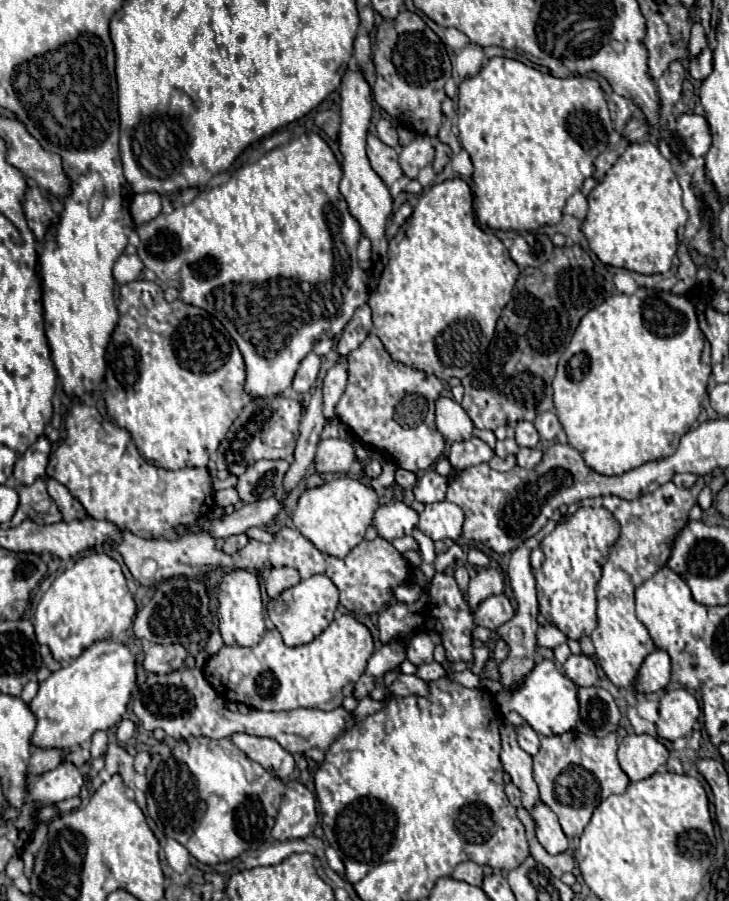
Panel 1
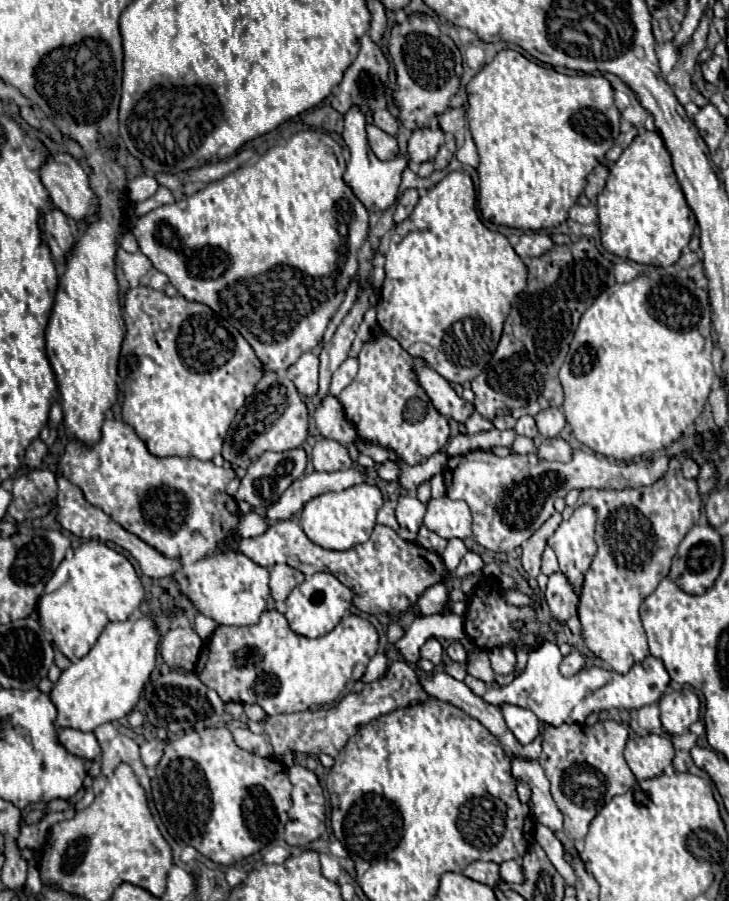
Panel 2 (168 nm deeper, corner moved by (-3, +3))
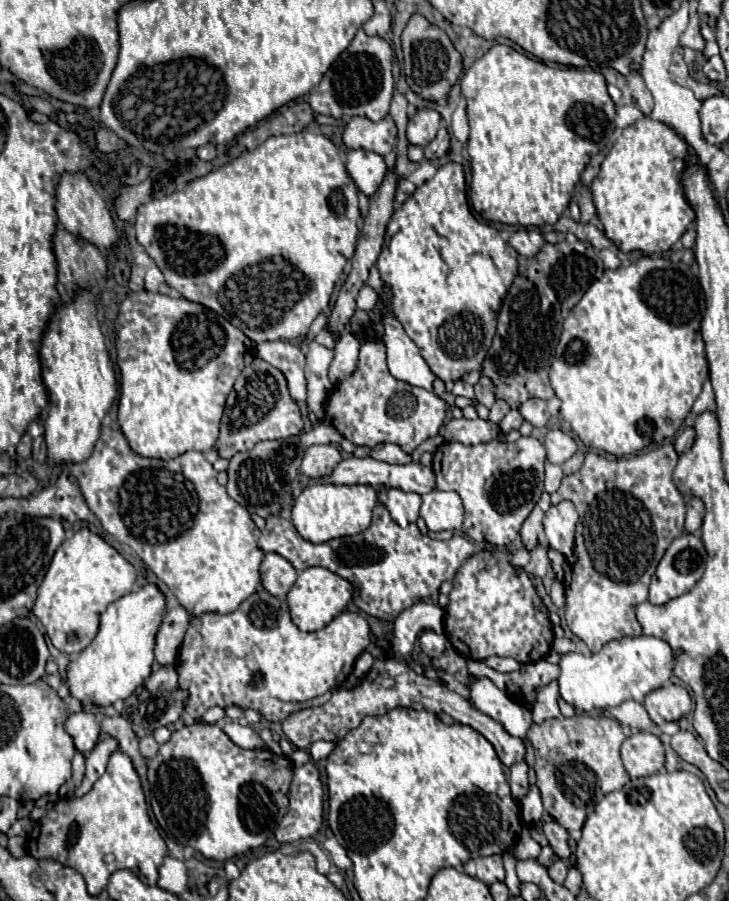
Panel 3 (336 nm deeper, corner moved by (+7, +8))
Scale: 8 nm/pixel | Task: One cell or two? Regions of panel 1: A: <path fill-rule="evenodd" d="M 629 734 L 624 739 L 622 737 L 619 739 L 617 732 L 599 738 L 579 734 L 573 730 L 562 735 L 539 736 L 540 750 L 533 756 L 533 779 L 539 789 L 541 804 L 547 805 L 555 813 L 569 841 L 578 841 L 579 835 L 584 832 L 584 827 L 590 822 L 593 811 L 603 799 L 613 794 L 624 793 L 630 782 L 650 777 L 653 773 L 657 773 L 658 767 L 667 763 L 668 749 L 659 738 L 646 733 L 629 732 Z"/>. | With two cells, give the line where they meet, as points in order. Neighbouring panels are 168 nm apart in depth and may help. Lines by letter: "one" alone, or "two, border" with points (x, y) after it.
A: two, border (618, 738), (616, 757), (621, 770), (631, 781)

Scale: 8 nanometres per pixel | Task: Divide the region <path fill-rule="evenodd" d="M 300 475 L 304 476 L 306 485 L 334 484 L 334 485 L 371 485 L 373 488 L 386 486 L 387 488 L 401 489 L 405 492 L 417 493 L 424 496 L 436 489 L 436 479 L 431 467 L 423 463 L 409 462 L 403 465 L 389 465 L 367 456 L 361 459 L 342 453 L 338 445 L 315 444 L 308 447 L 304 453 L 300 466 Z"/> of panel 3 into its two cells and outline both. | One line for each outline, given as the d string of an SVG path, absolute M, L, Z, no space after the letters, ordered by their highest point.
M315 444L308 447L300 466L304 479L316 479L328 475L340 463L344 454L333 444Z
M345 455L340 463L328 473L328 475L318 477L316 479L306 479L306 485L334 484L334 485L355 485L365 484L371 485L373 488L386 486L387 488L401 489L405 492L417 493L424 496L426 493L436 489L436 479L431 467L423 465L423 463L409 462L403 465L389 465L367 456L361 459L354 456Z

